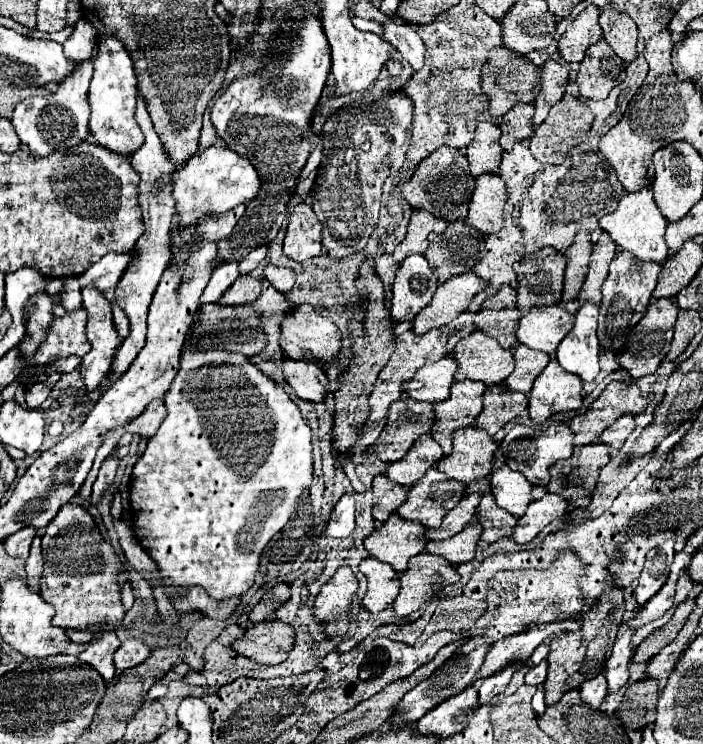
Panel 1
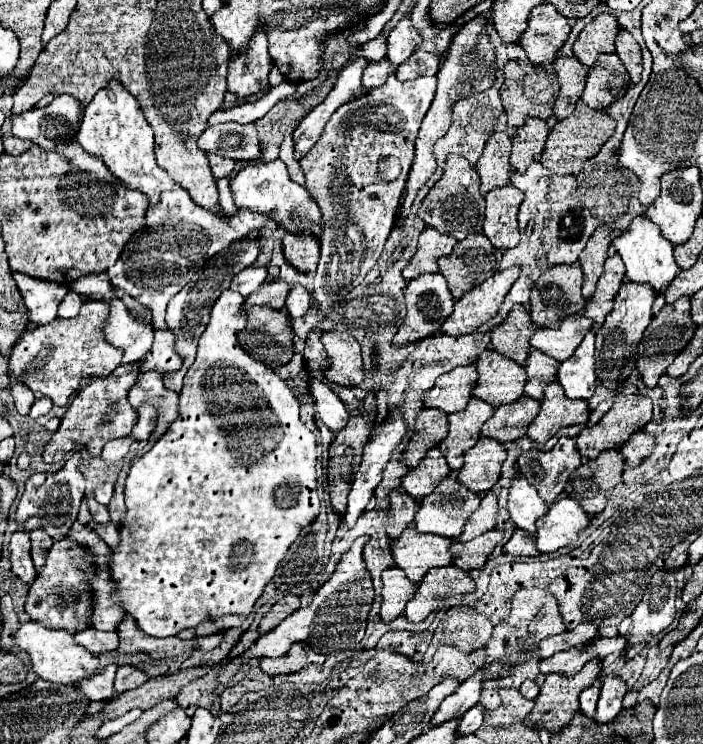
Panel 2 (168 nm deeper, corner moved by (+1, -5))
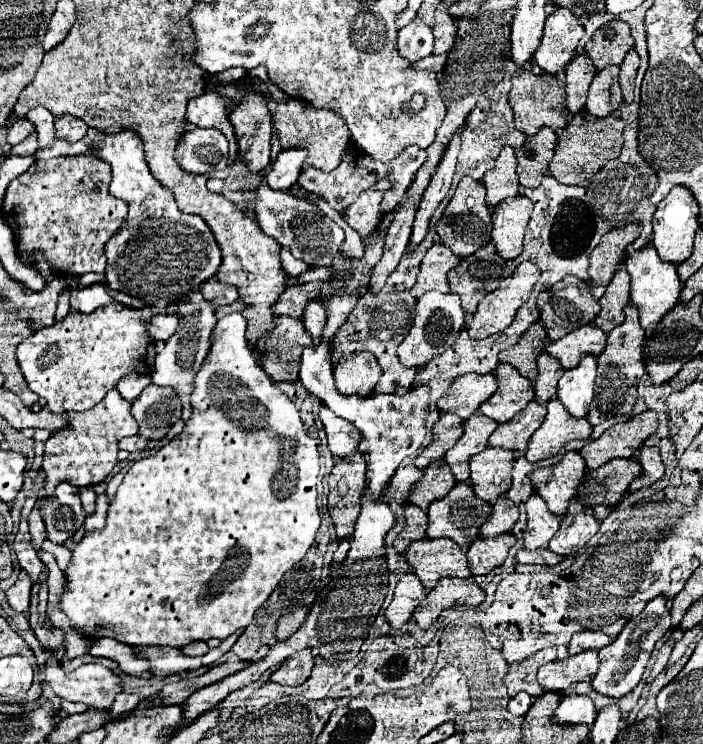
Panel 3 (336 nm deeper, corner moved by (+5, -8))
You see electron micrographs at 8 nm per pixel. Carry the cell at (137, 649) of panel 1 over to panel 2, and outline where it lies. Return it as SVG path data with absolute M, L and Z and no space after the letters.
M119 667L117 669L117 679L115 679L115 691L125 693L129 689L141 687L149 677L143 671L137 671L133 667Z

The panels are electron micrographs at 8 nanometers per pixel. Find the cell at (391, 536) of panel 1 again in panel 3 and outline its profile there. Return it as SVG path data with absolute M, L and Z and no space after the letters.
M449 538L415 540L409 544L405 558L427 590L431 590L443 576L457 576L457 578L471 576L465 550L459 548L455 542L451 542Z

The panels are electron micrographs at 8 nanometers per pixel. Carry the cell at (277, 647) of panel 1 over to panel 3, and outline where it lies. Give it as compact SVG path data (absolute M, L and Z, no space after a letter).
M301 650L295 656L287 658L287 662L283 662L273 674L271 674L271 682L277 684L285 684L285 686L299 686L303 684L313 668L313 656L309 650Z

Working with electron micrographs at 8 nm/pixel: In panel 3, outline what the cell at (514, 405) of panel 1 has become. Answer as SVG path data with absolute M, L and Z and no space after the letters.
M531 400L527 408L517 412L509 422L503 422L489 436L489 446L499 446L507 450L525 450L531 434L541 426L547 410L545 406Z

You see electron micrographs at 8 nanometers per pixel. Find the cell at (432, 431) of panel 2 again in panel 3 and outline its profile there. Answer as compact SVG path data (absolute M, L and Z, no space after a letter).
M441 414L439 420L433 424L431 434L433 440L427 448L423 448L423 452L415 458L415 466L419 470L425 470L425 466L429 466L429 462L443 458L443 454L459 440L461 434L461 426L463 420L455 414Z

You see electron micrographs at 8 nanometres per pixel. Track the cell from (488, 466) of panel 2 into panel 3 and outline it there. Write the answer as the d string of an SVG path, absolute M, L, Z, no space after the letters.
M487 446L483 452L475 454L469 460L471 466L471 488L475 496L485 502L495 502L501 494L505 494L511 486L511 468L515 456L511 450L505 448L491 448Z

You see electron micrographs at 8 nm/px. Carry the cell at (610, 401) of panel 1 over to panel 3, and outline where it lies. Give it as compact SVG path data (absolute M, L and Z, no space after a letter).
M645 410L637 416L631 416L623 424L615 424L605 430L597 440L587 442L581 448L581 456L587 462L589 470L603 466L611 458L631 458L633 452L657 430L657 412Z

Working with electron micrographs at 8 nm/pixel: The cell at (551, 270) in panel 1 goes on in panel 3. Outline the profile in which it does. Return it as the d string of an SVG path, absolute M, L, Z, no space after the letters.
M565 276L561 282L557 282L555 286L551 286L549 290L543 290L539 296L537 296L537 308L541 312L541 324L547 332L547 338L551 342L563 338L563 334L567 334L569 330L573 330L575 326L583 326L583 324L589 324L593 322L593 318L599 314L599 304L593 302L593 296L591 296L591 290L589 290L589 284L575 278L575 276Z

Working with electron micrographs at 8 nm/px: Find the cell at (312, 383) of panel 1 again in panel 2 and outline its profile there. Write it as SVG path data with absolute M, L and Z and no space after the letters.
M311 379L309 381L309 393L315 399L315 405L317 405L317 411L319 411L321 421L333 433L343 431L343 427L347 427L347 421L349 421L349 411L343 405L343 401L329 387L325 387L317 379Z

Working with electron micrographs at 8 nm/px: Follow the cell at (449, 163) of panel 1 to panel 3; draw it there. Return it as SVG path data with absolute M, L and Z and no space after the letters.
M469 176L461 178L443 216L435 224L435 232L439 236L439 242L449 246L459 258L469 256L491 242L491 212L485 204L485 186L479 180L473 180Z

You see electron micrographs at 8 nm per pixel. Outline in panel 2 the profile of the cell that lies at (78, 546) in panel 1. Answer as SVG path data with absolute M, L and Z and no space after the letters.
M69 537L55 541L47 553L47 561L45 561L43 569L39 571L37 579L33 581L33 585L29 587L29 593L27 593L25 611L31 617L31 621L39 621L47 629L65 629L71 635L85 629L83 623L77 623L75 603L79 601L81 591L91 591L89 577L93 573L95 573L95 567L91 563L87 547L73 543Z

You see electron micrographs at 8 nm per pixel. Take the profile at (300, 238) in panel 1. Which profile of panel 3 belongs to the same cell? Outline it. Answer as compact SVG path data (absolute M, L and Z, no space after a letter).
M287 248L281 250L281 266L283 266L283 270L285 270L289 276L299 276L301 272L305 272L305 270L309 268L307 262L297 260Z

